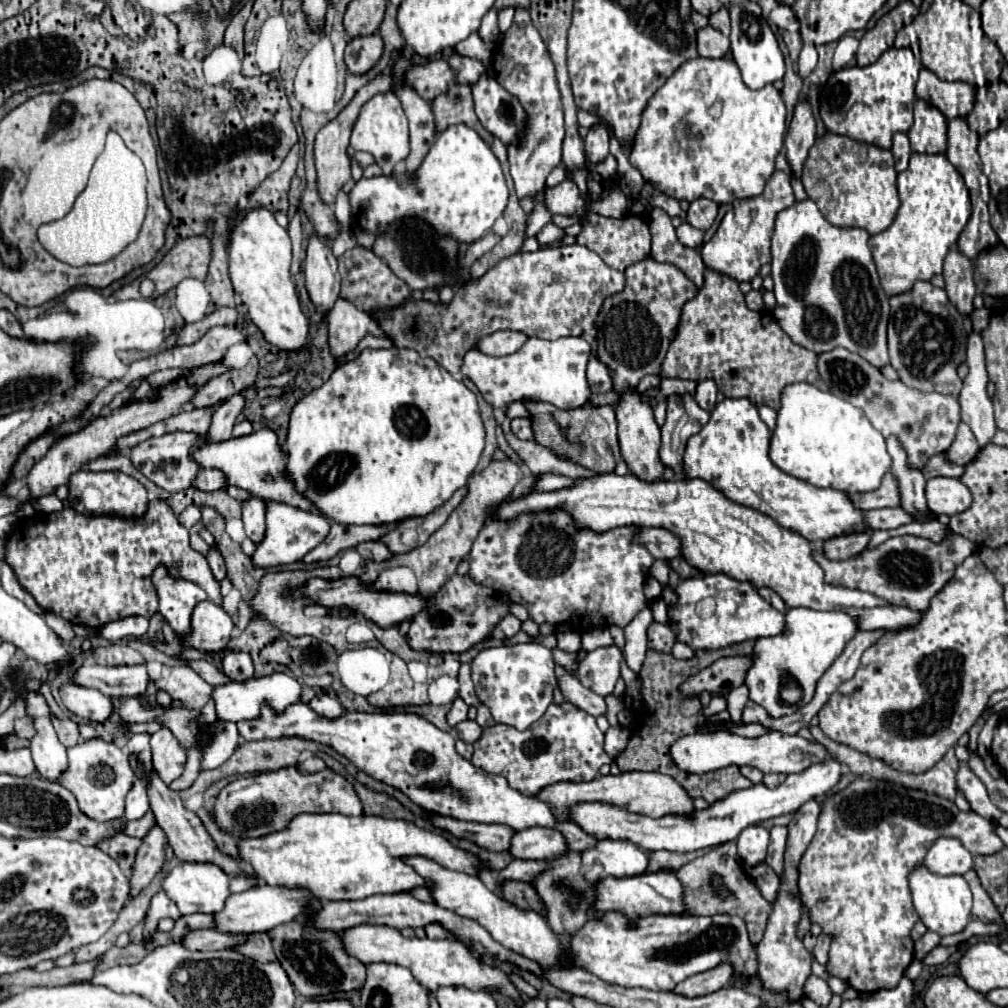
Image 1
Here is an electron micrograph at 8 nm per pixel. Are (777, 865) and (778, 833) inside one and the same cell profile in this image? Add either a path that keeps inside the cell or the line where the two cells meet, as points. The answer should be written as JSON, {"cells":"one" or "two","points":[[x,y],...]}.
{"cells":"one","points":[[780,849]]}

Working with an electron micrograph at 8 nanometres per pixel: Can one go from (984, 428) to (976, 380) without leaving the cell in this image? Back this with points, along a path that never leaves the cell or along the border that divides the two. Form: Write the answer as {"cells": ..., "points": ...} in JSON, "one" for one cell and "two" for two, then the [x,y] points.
{"cells":"one","points":[[983,404]]}

